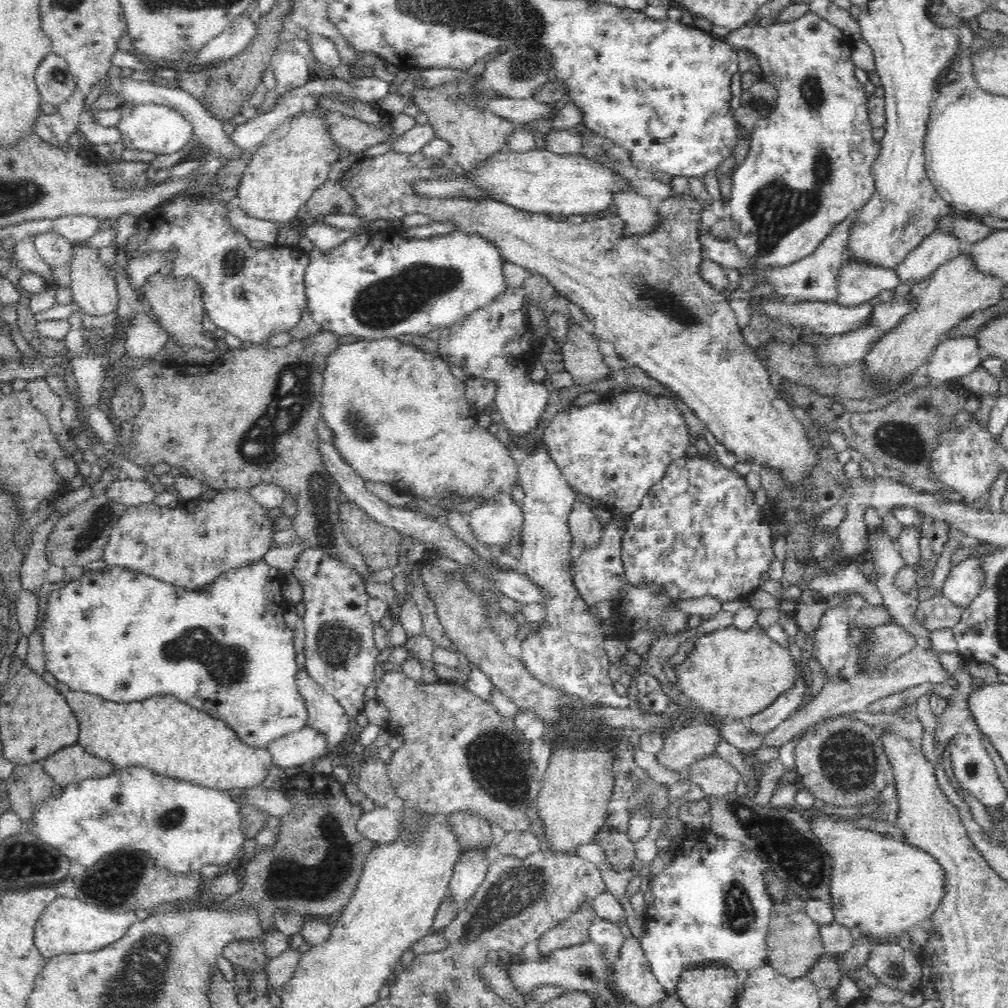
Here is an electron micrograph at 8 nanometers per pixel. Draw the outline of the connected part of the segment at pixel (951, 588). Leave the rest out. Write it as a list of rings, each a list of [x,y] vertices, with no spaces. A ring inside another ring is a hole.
[[[968,558],[957,565],[951,566],[948,577],[942,584],[940,596],[947,598],[954,607],[960,609],[970,606],[973,598],[981,587],[981,568],[979,568],[979,558]]]

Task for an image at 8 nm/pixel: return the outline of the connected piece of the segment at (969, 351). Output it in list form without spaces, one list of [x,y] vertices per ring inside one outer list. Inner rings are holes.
[[[977,336],[945,337],[935,346],[930,357],[929,384],[956,384],[958,378],[980,367],[988,355],[986,349],[980,347]]]

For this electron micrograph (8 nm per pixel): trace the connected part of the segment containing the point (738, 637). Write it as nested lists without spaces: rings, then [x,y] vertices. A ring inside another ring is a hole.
[[[758,623],[744,632],[740,632],[733,625],[717,630],[709,636],[698,639],[694,647],[686,660],[675,670],[678,678],[677,687],[685,697],[689,698],[695,708],[703,712],[734,719],[742,718],[747,721],[748,717],[769,707],[780,694],[788,692],[788,688],[794,688],[796,670],[790,650],[773,642],[768,631],[762,631]]]

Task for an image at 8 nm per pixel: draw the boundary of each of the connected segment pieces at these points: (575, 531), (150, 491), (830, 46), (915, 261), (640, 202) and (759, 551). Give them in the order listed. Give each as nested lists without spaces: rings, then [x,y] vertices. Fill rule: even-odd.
[[[580,500],[572,505],[567,521],[572,533],[572,556],[575,559],[586,547],[597,545],[601,525],[590,505]]]
[[[126,478],[110,482],[105,495],[127,507],[152,502],[156,493],[157,488],[151,484]]]
[[[808,11],[804,16],[788,22],[776,21],[769,26],[759,26],[757,24],[743,26],[735,30],[735,32],[728,33],[724,40],[735,50],[748,49],[750,52],[753,52],[757,59],[757,64],[761,66],[762,79],[772,82],[778,93],[776,108],[769,112],[766,117],[759,118],[756,124],[754,124],[754,128],[752,128],[750,148],[748,148],[748,154],[745,155],[744,162],[734,172],[731,183],[731,198],[728,202],[727,212],[734,217],[734,221],[742,223],[740,235],[736,237],[735,243],[741,251],[743,259],[748,261],[750,268],[746,272],[739,272],[740,284],[738,284],[737,293],[747,297],[747,293],[754,292],[760,284],[765,282],[759,274],[753,274],[755,271],[766,271],[767,269],[789,266],[794,262],[798,262],[804,256],[812,254],[820,242],[832,232],[836,224],[842,222],[852,212],[860,210],[868,202],[868,198],[876,190],[873,184],[874,179],[870,175],[870,168],[872,168],[872,164],[874,164],[874,160],[876,160],[876,156],[880,152],[880,142],[874,142],[874,129],[869,124],[868,113],[865,108],[867,91],[854,75],[855,64],[851,59],[851,51],[849,49],[854,40],[847,34],[844,34],[840,27],[834,26],[834,24],[820,15]]]
[[[938,227],[932,234],[923,238],[896,268],[898,277],[903,283],[914,282],[914,284],[928,278],[935,268],[961,253],[958,244],[960,239],[952,233],[952,230],[944,231]]]
[[[620,188],[612,194],[613,213],[626,221],[626,233],[647,233],[657,225],[658,212],[652,212],[650,200],[631,188]]]
[[[684,454],[668,463],[660,480],[656,481],[645,492],[645,495],[641,498],[640,506],[629,516],[629,522],[622,534],[621,559],[627,582],[643,583],[643,581],[646,581],[646,583],[651,583],[656,581],[656,585],[664,585],[664,591],[668,591],[668,595],[674,595],[674,597],[684,600],[710,595],[715,596],[722,602],[728,602],[756,590],[762,574],[768,572],[774,559],[772,549],[774,540],[772,538],[772,524],[769,522],[767,514],[762,513],[762,508],[754,502],[754,496],[756,494],[748,487],[746,477],[738,474],[732,468],[726,468],[720,461],[710,458],[708,454],[704,454],[704,456],[702,454],[696,454],[696,456],[686,456]]]

